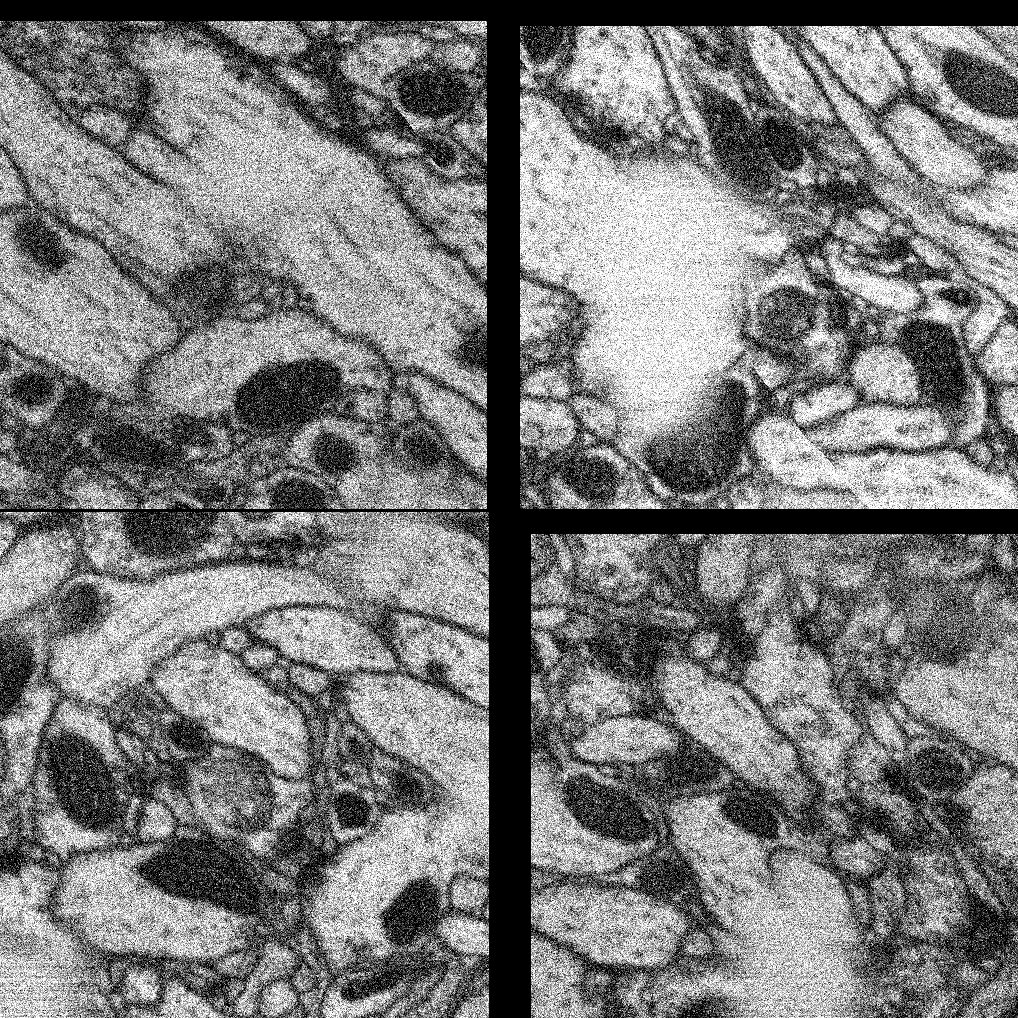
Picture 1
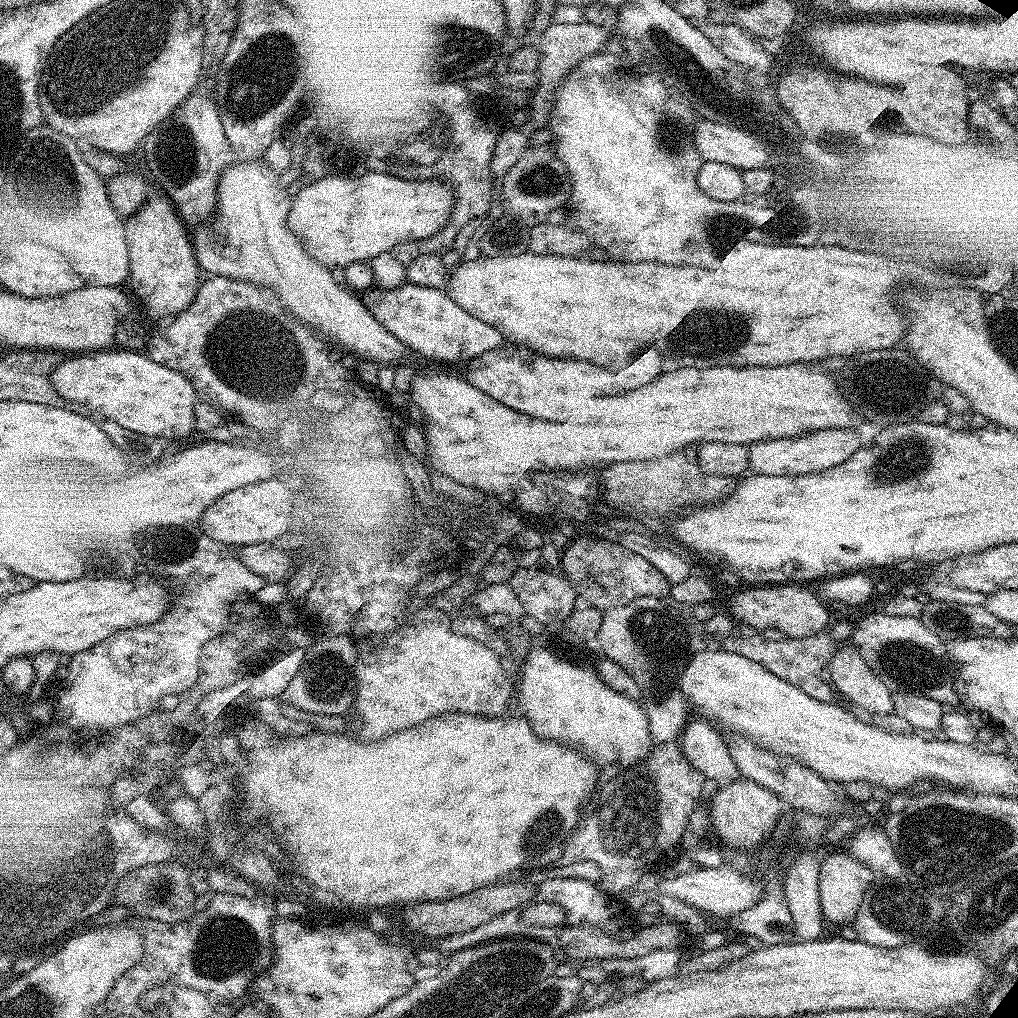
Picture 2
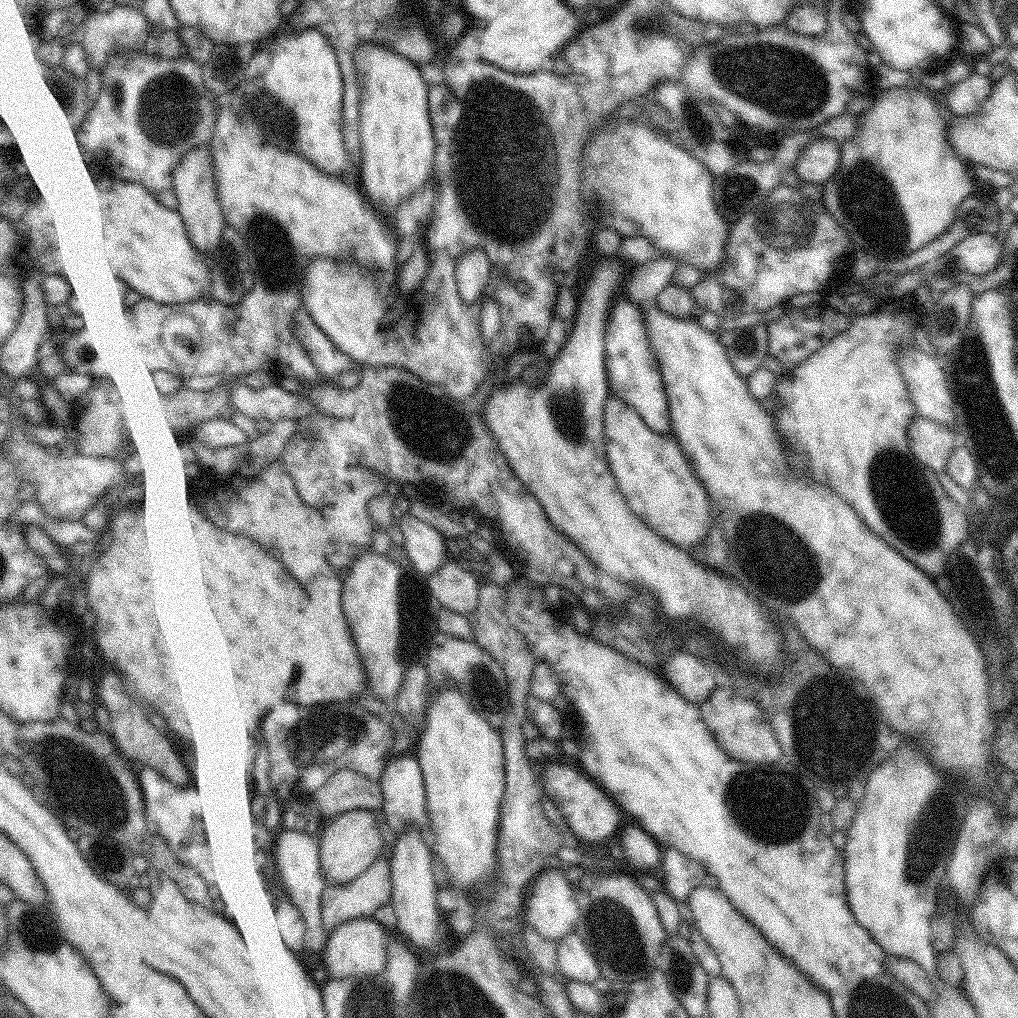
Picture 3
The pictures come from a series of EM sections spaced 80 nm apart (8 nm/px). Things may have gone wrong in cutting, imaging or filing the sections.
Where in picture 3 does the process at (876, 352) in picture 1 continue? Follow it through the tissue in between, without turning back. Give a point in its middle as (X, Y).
(349, 847)

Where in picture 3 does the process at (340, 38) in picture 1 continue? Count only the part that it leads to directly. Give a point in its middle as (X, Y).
(553, 914)

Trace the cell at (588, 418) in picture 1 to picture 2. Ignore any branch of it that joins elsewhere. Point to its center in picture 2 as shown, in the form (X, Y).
(586, 624)

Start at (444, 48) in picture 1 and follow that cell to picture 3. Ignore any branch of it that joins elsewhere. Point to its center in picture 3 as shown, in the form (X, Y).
(576, 963)

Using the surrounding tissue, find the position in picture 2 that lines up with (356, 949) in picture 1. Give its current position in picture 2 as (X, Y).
(632, 66)

